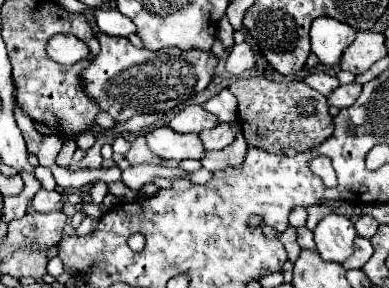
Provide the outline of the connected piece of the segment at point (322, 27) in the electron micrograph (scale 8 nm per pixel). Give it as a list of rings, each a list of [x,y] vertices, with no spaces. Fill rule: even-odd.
[[[317,17],[311,25],[311,51],[323,65],[337,65],[357,31],[333,17]]]

